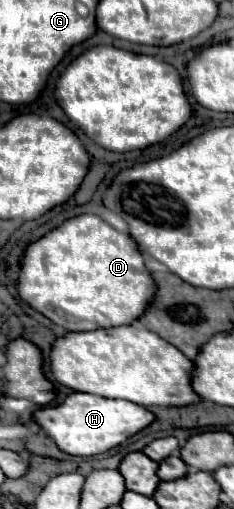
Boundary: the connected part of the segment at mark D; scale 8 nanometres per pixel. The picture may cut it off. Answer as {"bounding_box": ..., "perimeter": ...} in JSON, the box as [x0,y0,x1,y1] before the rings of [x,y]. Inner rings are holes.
{"bounding_box":[17,214,155,332],"perimeter":[[[81,214],[33,242],[23,258],[17,290],[25,302],[71,332],[115,328],[133,324],[155,300],[155,280],[145,266],[145,256],[127,232],[119,232],[95,214]]]}

